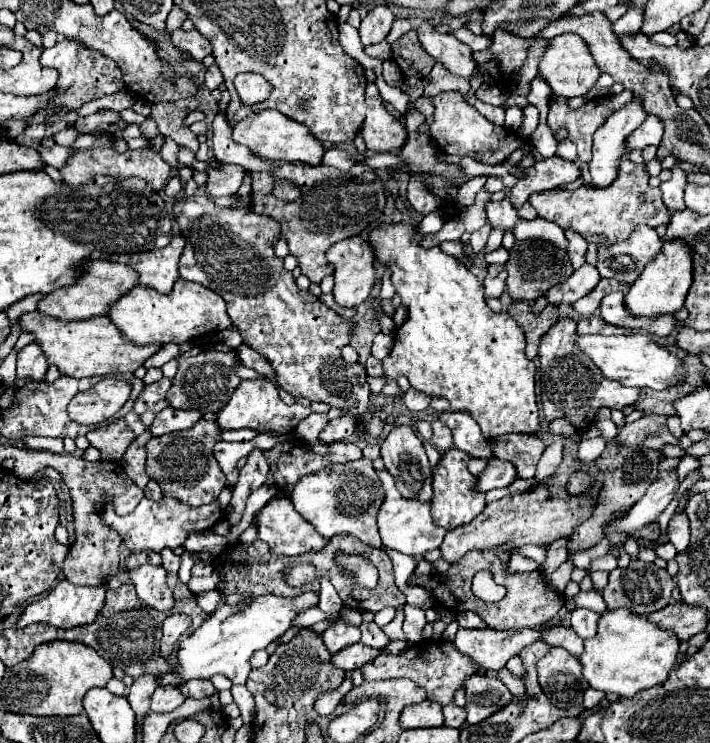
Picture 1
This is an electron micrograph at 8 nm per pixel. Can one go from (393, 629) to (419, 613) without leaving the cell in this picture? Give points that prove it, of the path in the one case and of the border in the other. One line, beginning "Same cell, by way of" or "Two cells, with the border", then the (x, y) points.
Two cells, with the border (402, 609), (402, 611), (404, 612), (403, 630), (407, 635), (408, 643)

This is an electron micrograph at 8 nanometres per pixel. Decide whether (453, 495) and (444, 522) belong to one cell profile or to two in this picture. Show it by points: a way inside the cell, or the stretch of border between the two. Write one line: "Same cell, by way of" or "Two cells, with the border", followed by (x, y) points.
Same cell, by way of (445, 508)

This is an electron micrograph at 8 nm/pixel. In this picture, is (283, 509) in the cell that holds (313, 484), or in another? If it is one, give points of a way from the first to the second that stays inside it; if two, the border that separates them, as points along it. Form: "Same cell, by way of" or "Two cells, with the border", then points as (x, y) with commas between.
Two cells, with the border (289, 496), (295, 510), (305, 520), (308, 520), (321, 536), (329, 539)

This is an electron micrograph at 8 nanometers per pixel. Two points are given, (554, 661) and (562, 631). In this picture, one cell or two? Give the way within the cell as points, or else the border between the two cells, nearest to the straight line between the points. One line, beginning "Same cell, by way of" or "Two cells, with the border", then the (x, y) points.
Two cells, with the border (550, 645), (565, 648), (565, 650), (568, 650), (573, 656), (578, 657)

